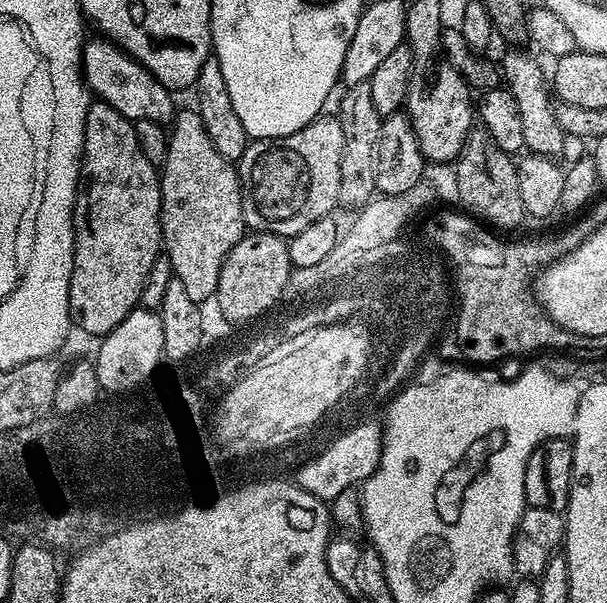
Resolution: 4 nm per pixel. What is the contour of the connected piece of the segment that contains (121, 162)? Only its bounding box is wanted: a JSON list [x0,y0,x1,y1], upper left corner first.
[68,100,162,339]

